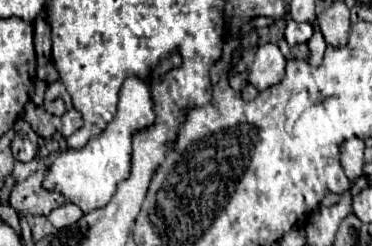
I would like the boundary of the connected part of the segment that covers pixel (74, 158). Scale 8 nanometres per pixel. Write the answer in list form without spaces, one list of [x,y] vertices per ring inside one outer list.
[[[173,50],[167,58],[163,58],[151,72],[149,78],[129,76],[119,92],[119,104],[115,118],[107,124],[107,128],[93,136],[83,148],[79,150],[65,150],[61,152],[47,170],[45,176],[45,190],[57,190],[65,196],[65,200],[75,202],[83,212],[91,212],[95,208],[103,208],[113,194],[117,192],[117,184],[129,178],[131,174],[131,156],[133,156],[133,134],[147,130],[155,122],[153,112],[153,82],[159,82],[169,70],[181,66],[179,50]]]

